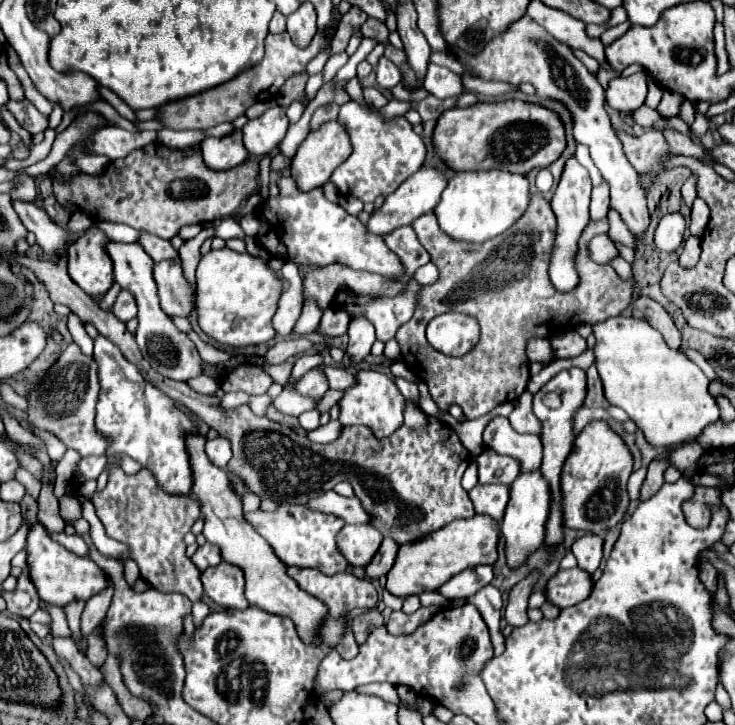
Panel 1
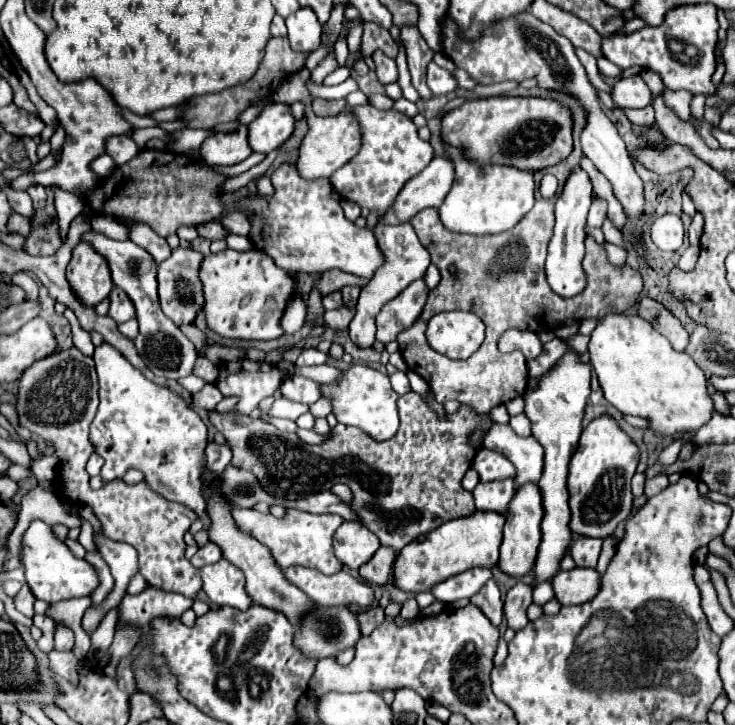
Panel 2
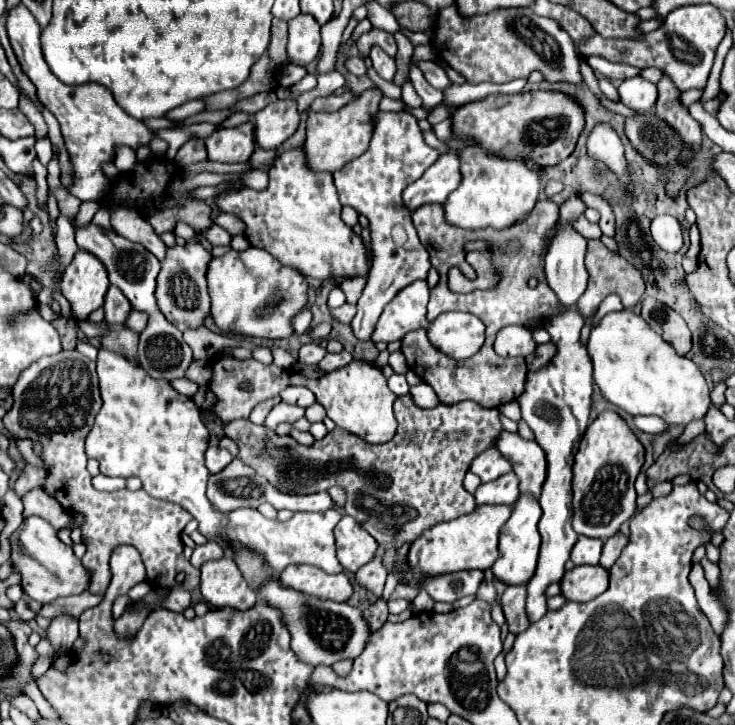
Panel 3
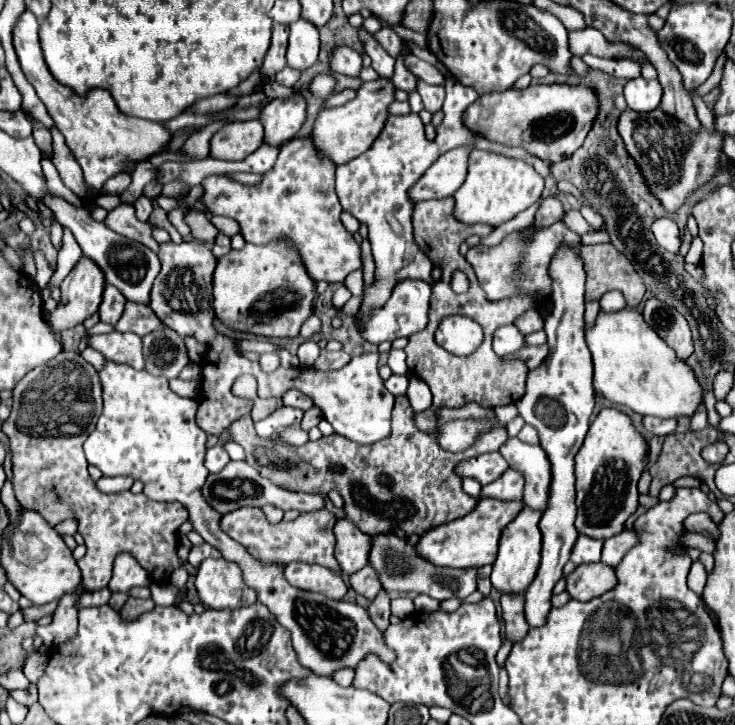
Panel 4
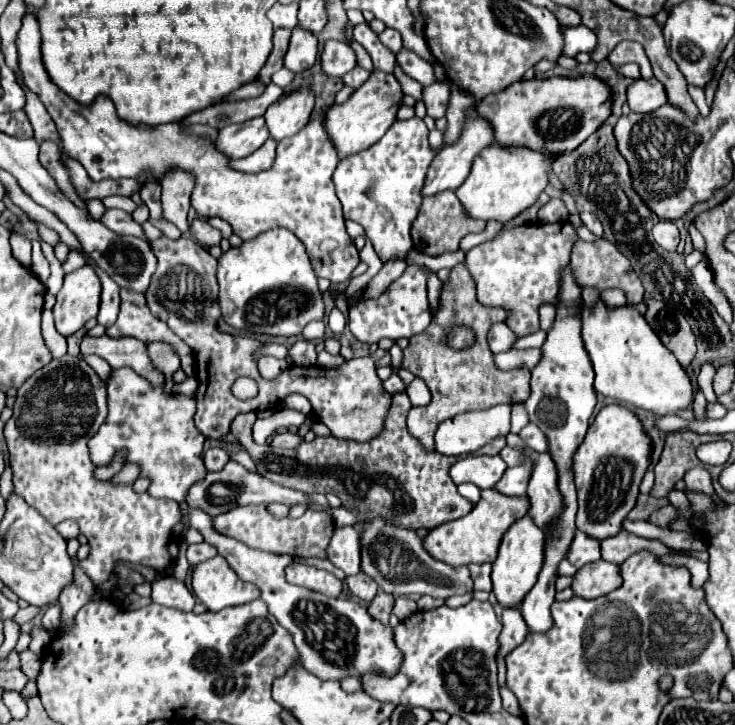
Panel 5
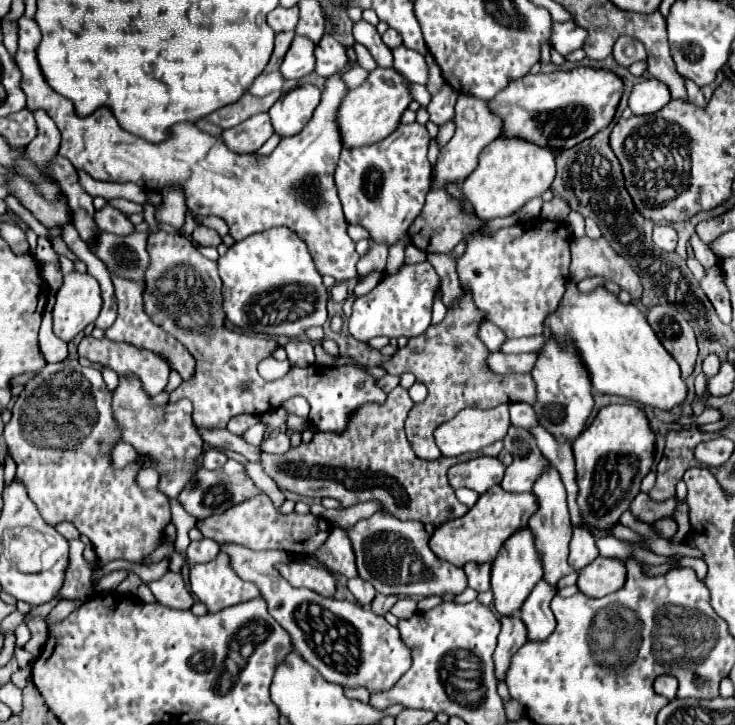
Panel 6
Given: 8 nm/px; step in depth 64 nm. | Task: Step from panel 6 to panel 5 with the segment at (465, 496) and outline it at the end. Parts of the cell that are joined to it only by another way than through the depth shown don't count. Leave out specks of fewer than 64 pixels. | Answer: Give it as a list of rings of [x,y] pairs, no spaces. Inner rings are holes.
[[[464,482],[464,484],[458,486],[458,492],[460,492],[464,498],[468,498],[470,502],[476,504],[476,502],[480,500],[480,492],[482,492],[482,490],[480,490],[476,484],[472,484],[472,482]]]

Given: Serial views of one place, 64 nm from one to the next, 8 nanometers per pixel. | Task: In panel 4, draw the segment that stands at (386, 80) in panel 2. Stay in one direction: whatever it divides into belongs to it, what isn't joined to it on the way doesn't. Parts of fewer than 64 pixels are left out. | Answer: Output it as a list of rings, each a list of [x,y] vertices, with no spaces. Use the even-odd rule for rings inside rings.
[[[358,28],[360,32],[360,40],[364,44],[364,50],[366,54],[372,58],[372,68],[382,76],[382,78],[392,78],[394,74],[394,58],[388,56],[384,52],[384,48],[380,48],[380,44],[364,30],[364,28]]]

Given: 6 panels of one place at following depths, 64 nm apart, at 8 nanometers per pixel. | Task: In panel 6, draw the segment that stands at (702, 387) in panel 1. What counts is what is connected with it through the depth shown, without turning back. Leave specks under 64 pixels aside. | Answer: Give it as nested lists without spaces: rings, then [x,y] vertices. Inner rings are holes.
[[[568,282],[558,310],[546,322],[552,334],[576,342],[576,348],[582,350],[582,358],[590,370],[592,386],[600,394],[614,394],[662,412],[668,412],[686,400],[688,386],[680,366],[660,344],[646,322],[646,316],[634,304],[618,302],[606,288],[600,286],[590,294],[580,294],[576,284]]]

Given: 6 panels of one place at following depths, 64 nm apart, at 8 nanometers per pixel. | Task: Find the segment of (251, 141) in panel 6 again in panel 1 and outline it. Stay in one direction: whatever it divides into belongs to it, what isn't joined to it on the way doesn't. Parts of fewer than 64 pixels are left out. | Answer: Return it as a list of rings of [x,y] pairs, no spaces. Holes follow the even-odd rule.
[[[240,130],[224,138],[204,138],[200,148],[202,148],[204,164],[210,170],[230,170],[248,158],[248,152],[244,150],[244,144],[242,144]]]

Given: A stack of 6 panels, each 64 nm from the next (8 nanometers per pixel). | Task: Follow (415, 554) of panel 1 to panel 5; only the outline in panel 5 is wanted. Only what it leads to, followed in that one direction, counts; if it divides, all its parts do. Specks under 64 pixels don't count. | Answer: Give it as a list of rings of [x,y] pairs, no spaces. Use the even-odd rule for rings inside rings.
[[[482,490],[482,498],[472,508],[472,512],[458,520],[452,520],[448,524],[432,528],[424,536],[424,548],[436,560],[446,562],[456,568],[468,566],[464,562],[470,562],[470,564],[490,562],[492,564],[498,556],[498,546],[500,546],[504,532],[526,512],[528,512],[528,498],[508,498],[508,496],[496,494],[496,490]]]

